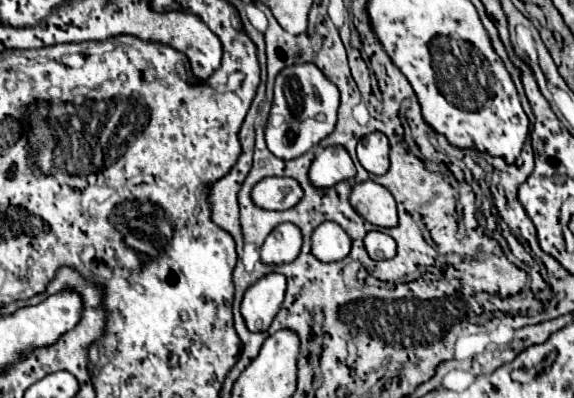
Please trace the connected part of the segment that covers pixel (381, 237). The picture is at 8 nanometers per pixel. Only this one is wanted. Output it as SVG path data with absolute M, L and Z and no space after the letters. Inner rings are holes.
M373 230L365 236L365 250L369 254L369 258L373 260L389 260L395 256L395 240L391 236L387 236L385 232Z

